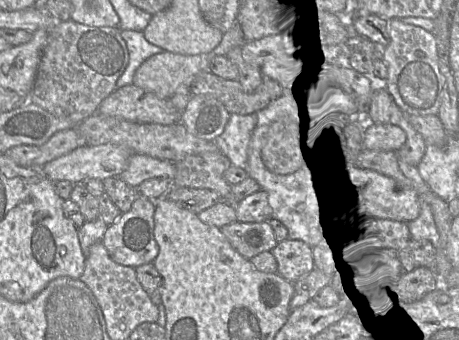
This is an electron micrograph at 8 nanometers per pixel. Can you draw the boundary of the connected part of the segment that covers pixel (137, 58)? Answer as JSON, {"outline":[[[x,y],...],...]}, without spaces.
{"outline":[[[120,30],[129,54],[128,64],[116,82],[116,89],[132,84],[134,74],[139,66],[152,55],[163,52],[163,49],[146,40],[142,32]]]}

